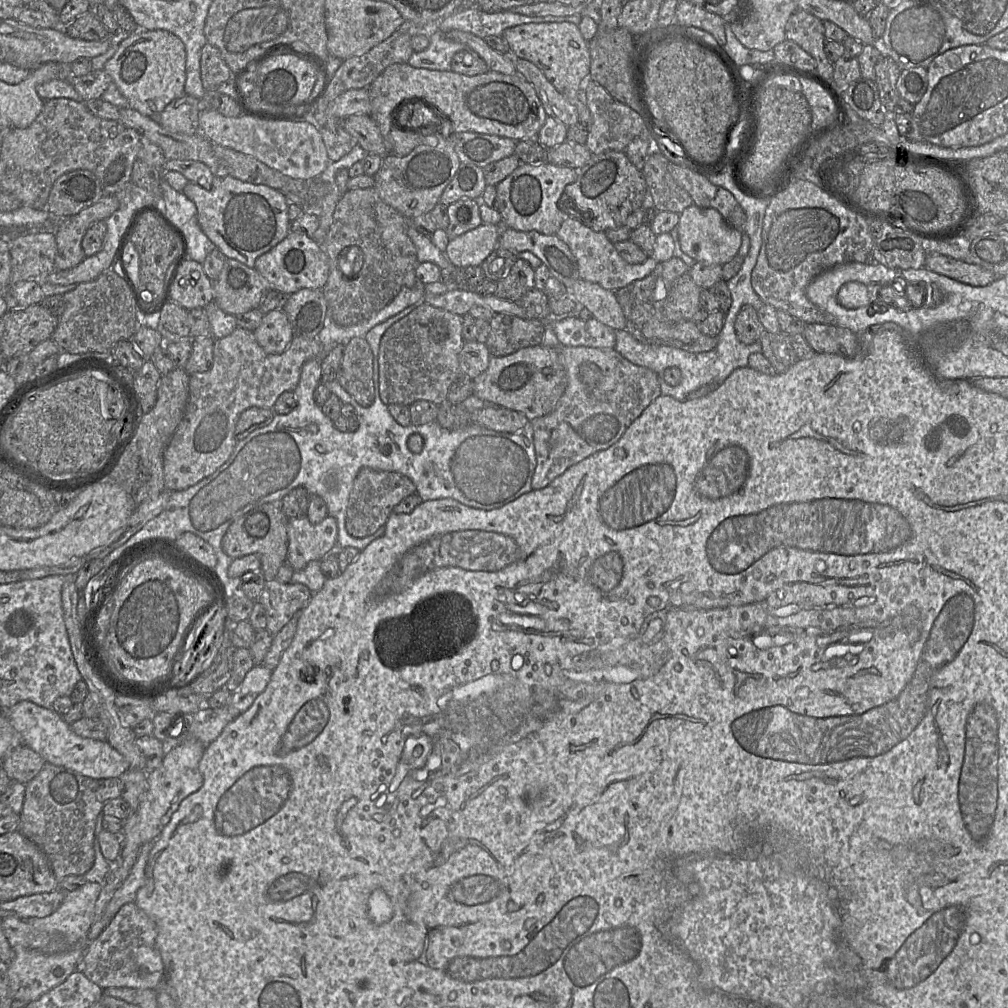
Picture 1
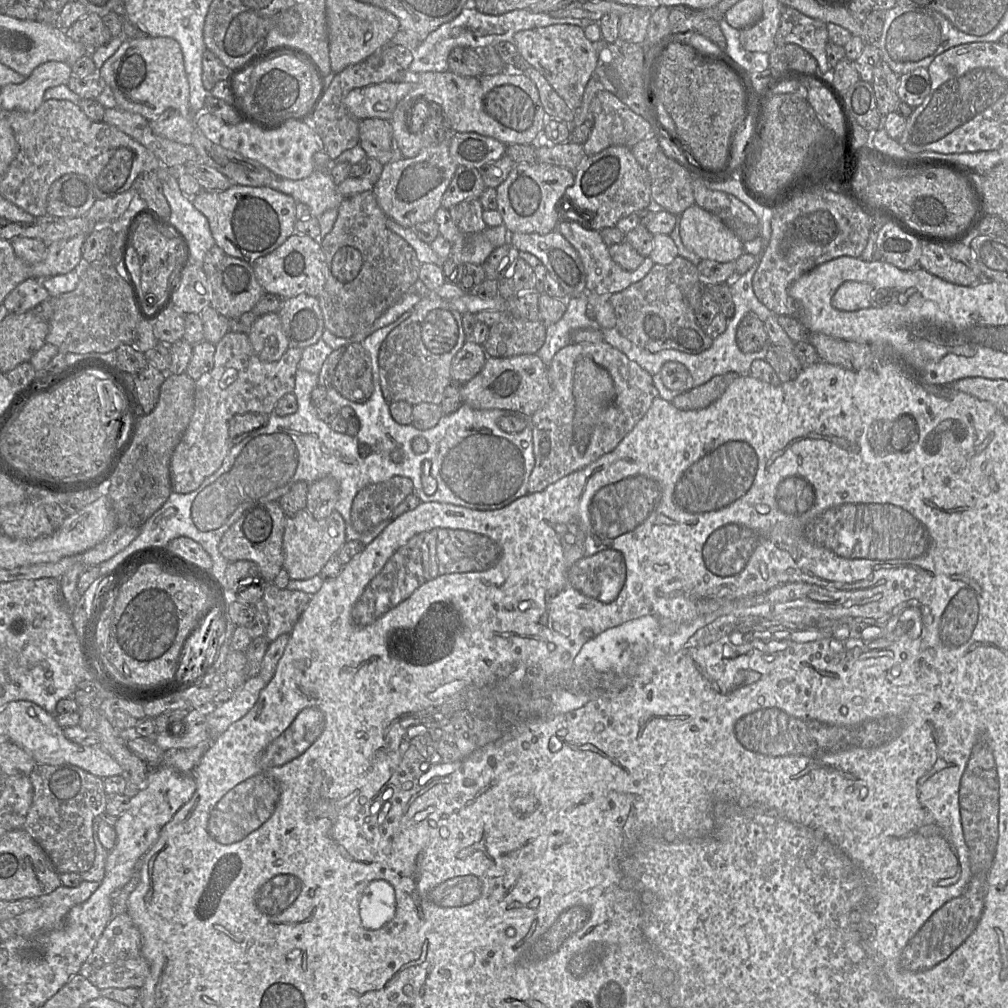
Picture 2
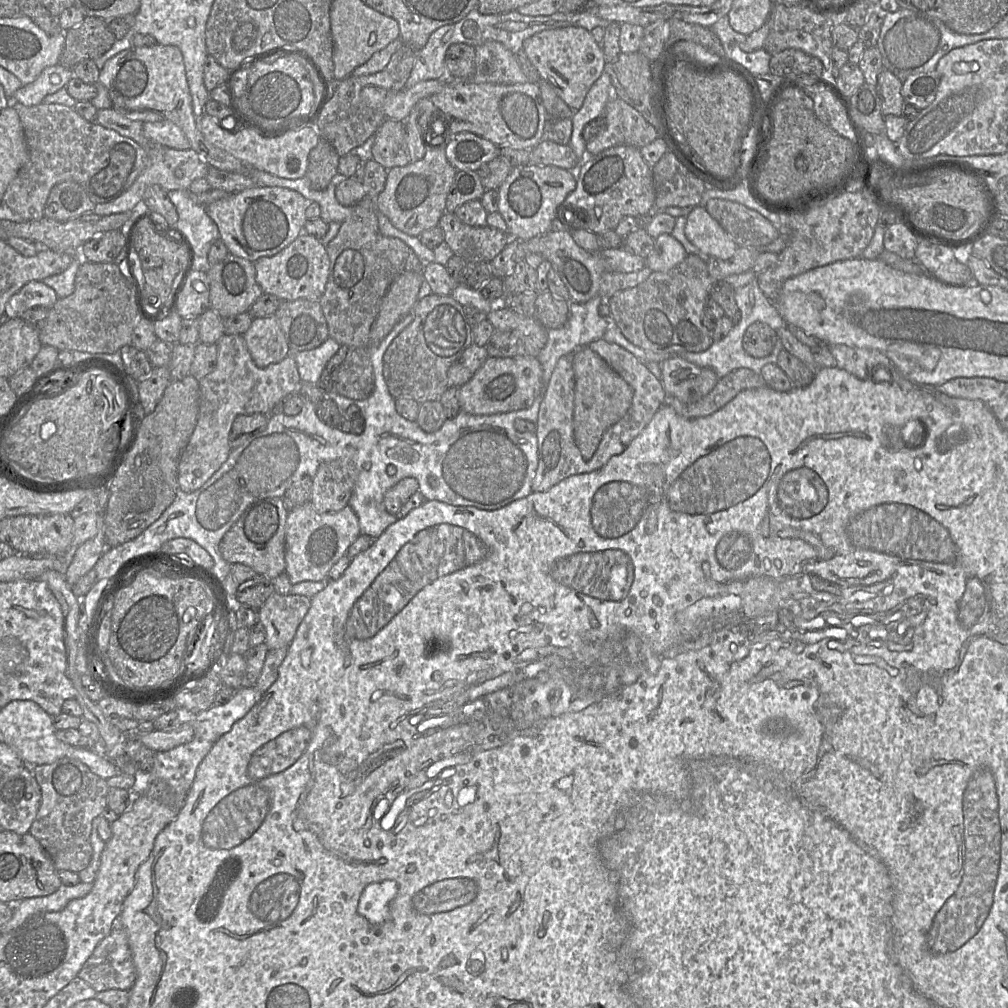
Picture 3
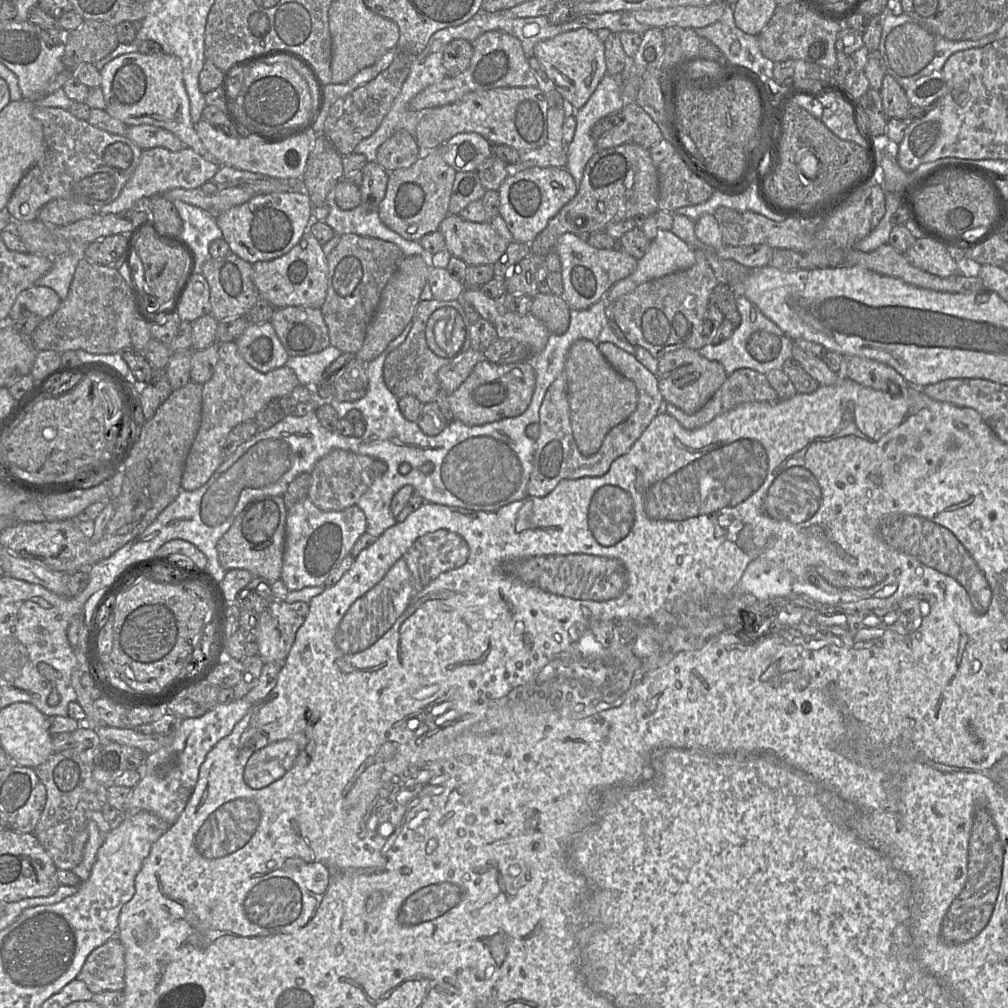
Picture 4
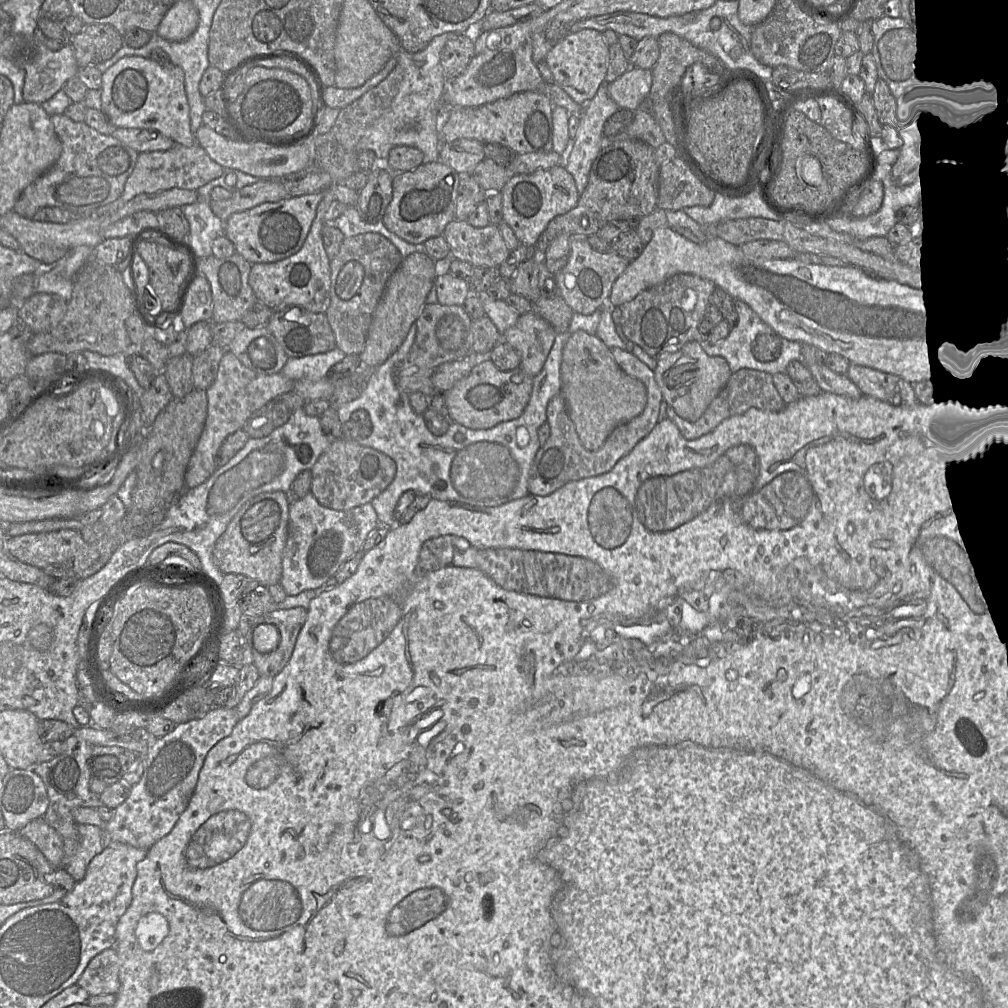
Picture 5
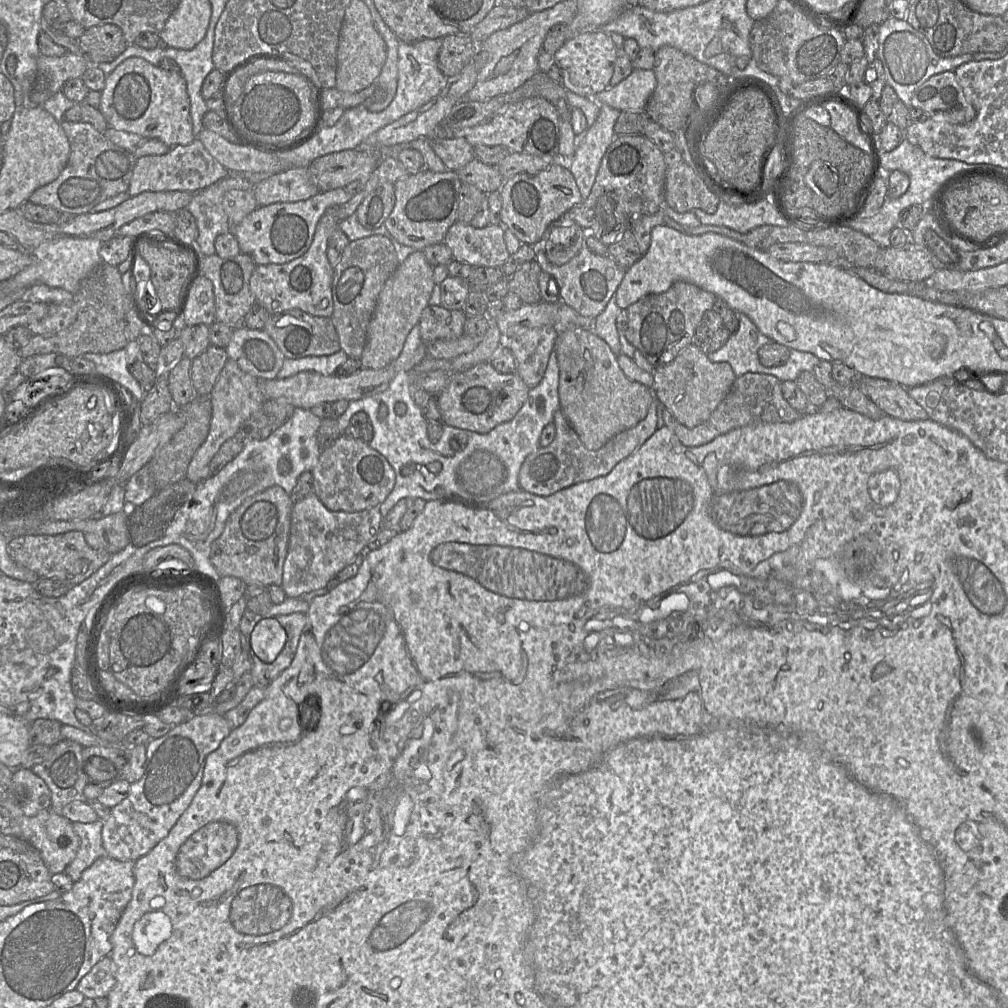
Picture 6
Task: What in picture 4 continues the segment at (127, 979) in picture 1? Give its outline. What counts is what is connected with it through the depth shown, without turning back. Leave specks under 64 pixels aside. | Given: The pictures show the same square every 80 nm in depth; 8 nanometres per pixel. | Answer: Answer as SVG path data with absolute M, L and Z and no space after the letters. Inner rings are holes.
M113 937L89 954L77 979L83 981L93 994L122 991L124 973L124 949L119 938Z

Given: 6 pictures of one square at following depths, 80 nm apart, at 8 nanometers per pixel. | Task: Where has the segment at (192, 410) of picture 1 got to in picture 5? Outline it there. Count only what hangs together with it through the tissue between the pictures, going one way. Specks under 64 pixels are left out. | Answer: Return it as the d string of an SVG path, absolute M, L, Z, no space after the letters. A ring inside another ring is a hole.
M225 350L213 383L206 389L208 400L204 429L191 455L185 473L186 488L205 482L217 468L217 454L225 439L242 429L247 419L273 398L293 390L293 380L281 372L260 374L246 367L231 351Z

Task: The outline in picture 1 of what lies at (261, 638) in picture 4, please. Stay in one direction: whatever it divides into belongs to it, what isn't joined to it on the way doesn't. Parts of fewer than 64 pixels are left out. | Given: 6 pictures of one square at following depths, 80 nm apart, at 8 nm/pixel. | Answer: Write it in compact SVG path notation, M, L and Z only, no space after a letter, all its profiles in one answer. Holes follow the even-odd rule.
M277 579L266 581L256 600L265 609L266 629L272 635L277 634L296 613L301 611L312 594L304 584L281 583Z

